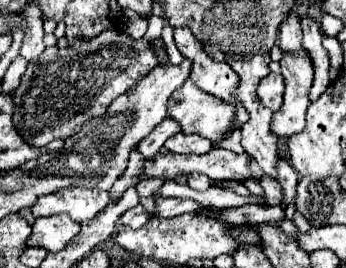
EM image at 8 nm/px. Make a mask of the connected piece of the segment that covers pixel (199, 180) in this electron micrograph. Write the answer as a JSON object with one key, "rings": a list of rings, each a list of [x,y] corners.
{"rings":[[[187,174],[187,186],[193,190],[207,190],[211,186],[211,180],[203,174]]]}

